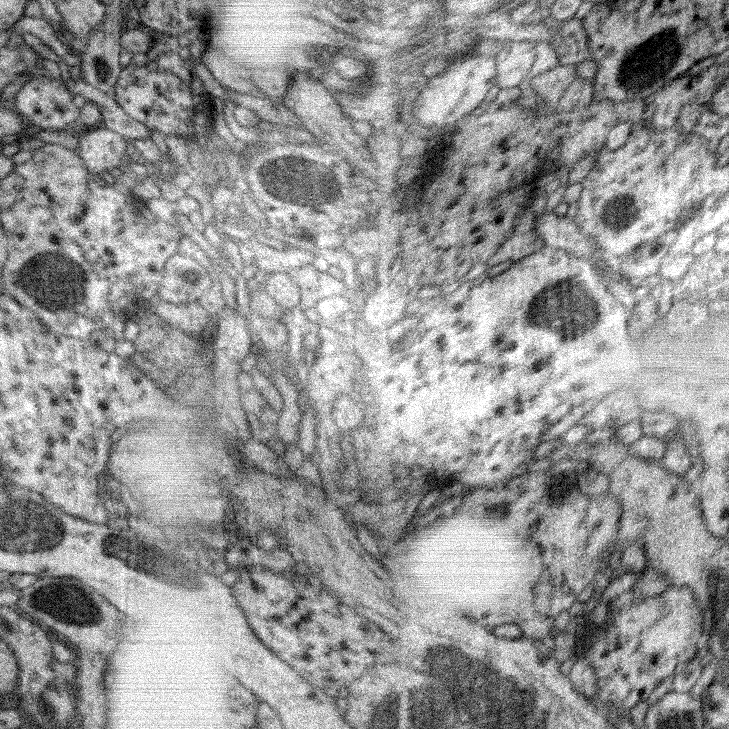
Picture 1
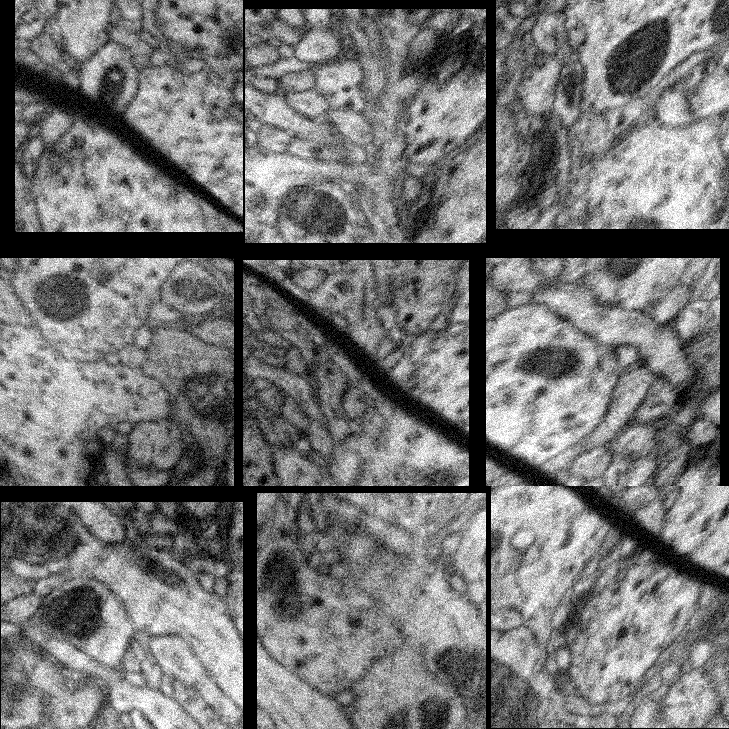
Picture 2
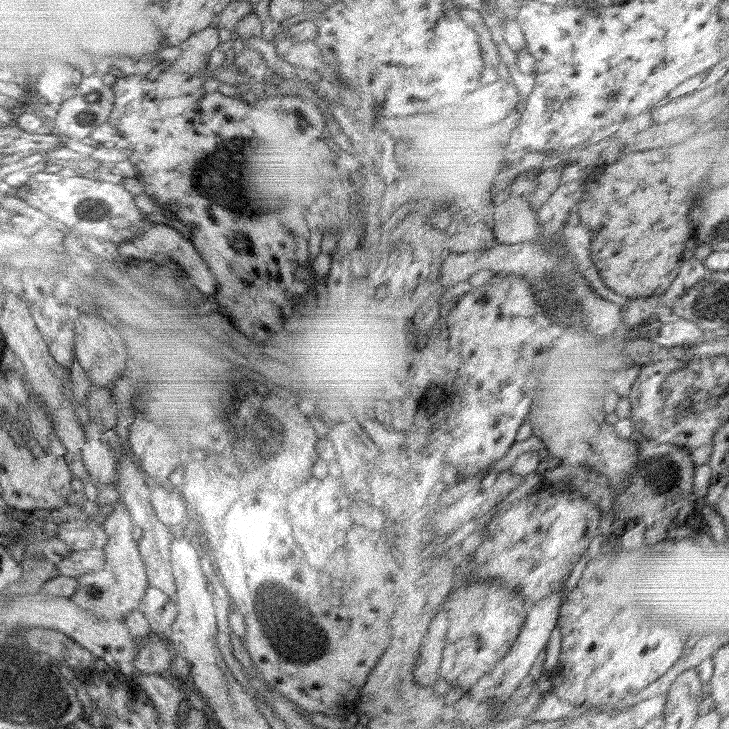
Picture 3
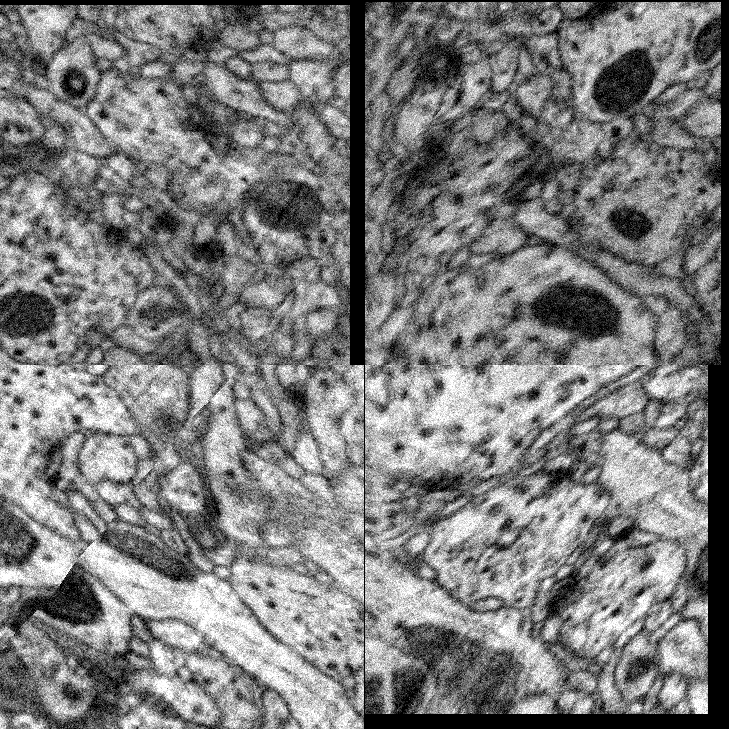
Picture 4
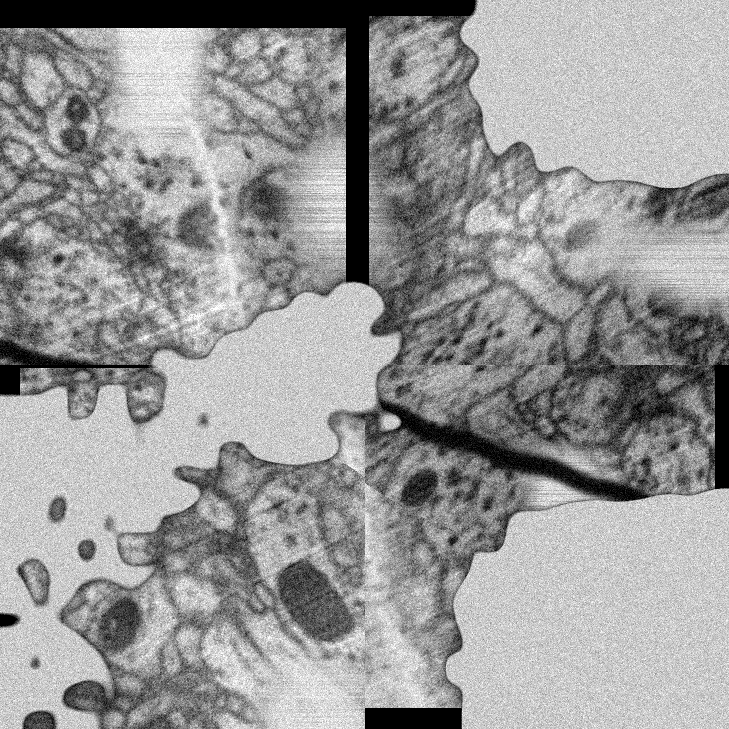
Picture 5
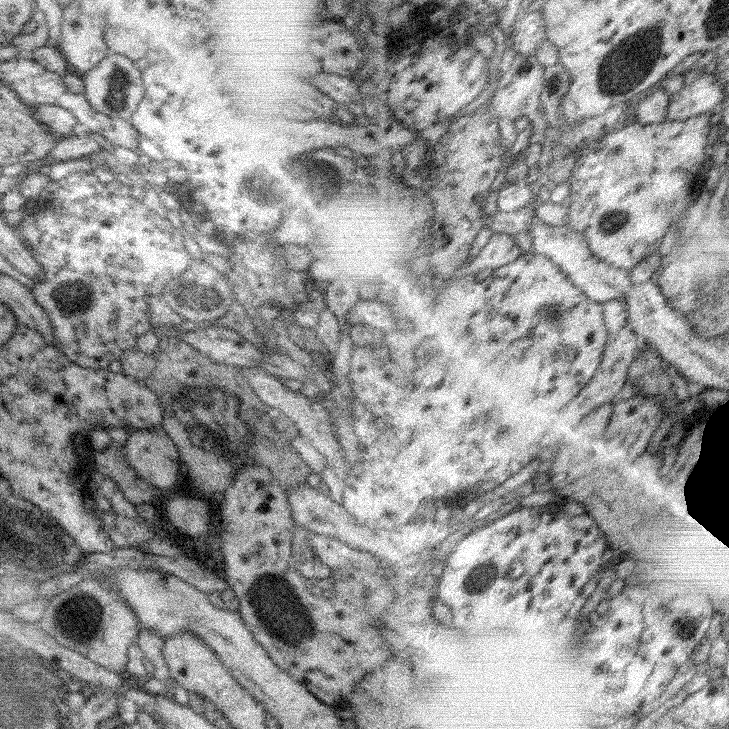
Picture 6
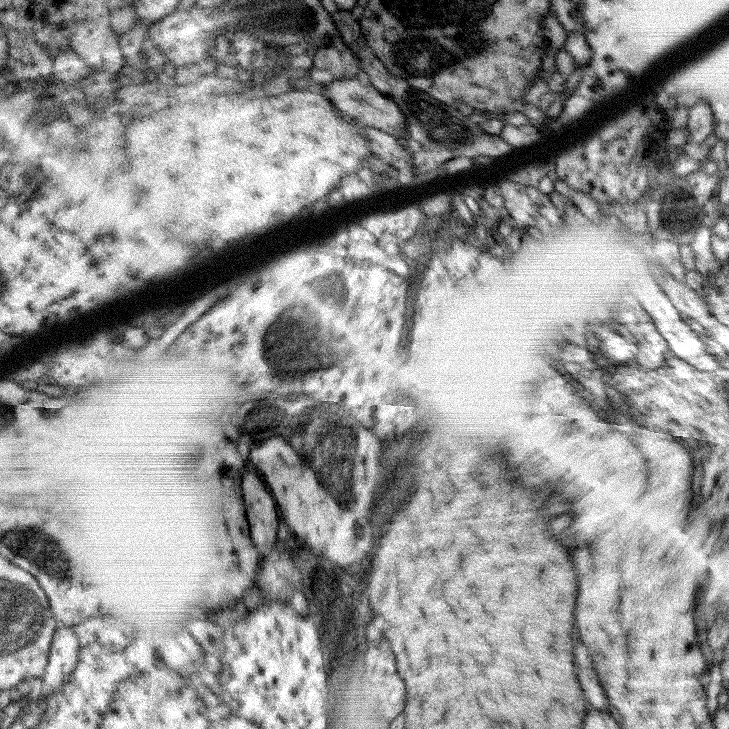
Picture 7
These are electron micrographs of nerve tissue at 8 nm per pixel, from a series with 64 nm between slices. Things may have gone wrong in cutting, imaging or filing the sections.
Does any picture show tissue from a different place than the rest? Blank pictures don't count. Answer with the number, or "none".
7

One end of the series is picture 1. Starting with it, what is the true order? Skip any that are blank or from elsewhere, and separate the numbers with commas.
1, 4, 2, 6, 5, 3

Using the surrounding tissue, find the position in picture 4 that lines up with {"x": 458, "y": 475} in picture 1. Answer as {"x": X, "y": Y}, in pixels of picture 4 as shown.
{"x": 465, "y": 476}

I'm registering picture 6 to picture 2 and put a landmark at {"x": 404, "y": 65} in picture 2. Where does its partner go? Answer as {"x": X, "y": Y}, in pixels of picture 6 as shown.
{"x": 389, "y": 37}

